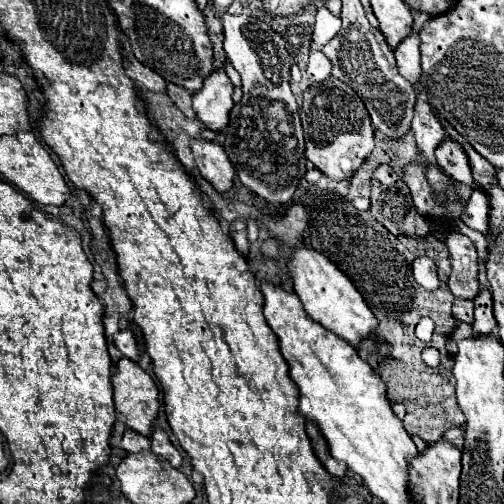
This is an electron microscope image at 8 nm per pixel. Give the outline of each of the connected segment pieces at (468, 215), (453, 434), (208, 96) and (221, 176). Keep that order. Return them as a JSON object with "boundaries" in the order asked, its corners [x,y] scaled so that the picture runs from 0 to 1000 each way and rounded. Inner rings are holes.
{"boundaries":[[[[940,373],[937,393],[929,397],[925,413],[913,425],[917,440],[956,464],[968,464],[968,389],[952,385],[948,373]]],[[[893,849],[893,853],[889,853],[889,857],[881,859],[879,869],[893,877],[901,877],[901,883],[911,893],[915,893],[915,895],[919,893],[923,859],[917,849]]],[[[444,135],[425,139],[409,159],[397,183],[381,190],[389,234],[421,262],[437,262],[452,246],[452,226],[464,210],[460,202],[460,163],[448,151]]],[[[381,278],[381,306],[401,353],[409,353],[437,385],[464,369],[464,333],[452,310],[444,310],[440,290],[409,278]]]]}

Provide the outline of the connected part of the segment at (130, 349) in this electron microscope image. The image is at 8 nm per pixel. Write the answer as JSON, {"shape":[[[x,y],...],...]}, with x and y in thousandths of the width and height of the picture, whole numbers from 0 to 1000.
{"shape":[[[238,655],[238,659],[230,663],[230,671],[226,671],[226,683],[230,683],[230,690],[234,690],[250,710],[258,710],[262,718],[274,718],[274,714],[278,714],[274,687],[270,687],[270,675],[266,675],[266,667],[262,667],[258,655]]]}

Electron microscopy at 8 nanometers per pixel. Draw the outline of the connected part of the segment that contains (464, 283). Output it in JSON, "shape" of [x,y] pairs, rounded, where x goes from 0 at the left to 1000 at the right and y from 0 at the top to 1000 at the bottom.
{"shape":[[[893,460],[885,488],[897,508],[893,575],[905,591],[940,595],[948,583],[948,504],[935,476],[909,460]]]}

